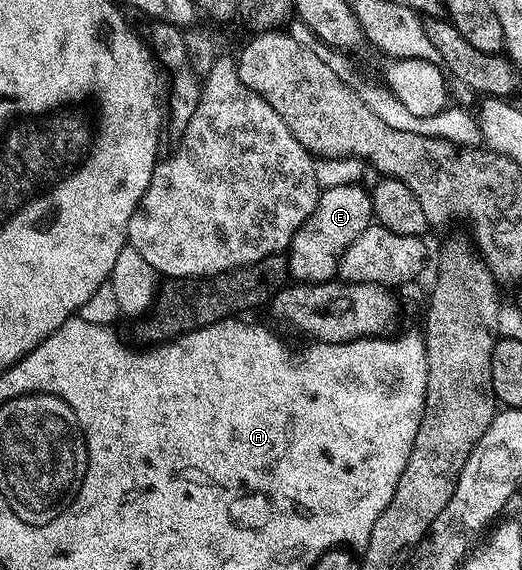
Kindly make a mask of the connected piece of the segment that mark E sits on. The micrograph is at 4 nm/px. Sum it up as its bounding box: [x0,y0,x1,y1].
[289,185,372,284]

